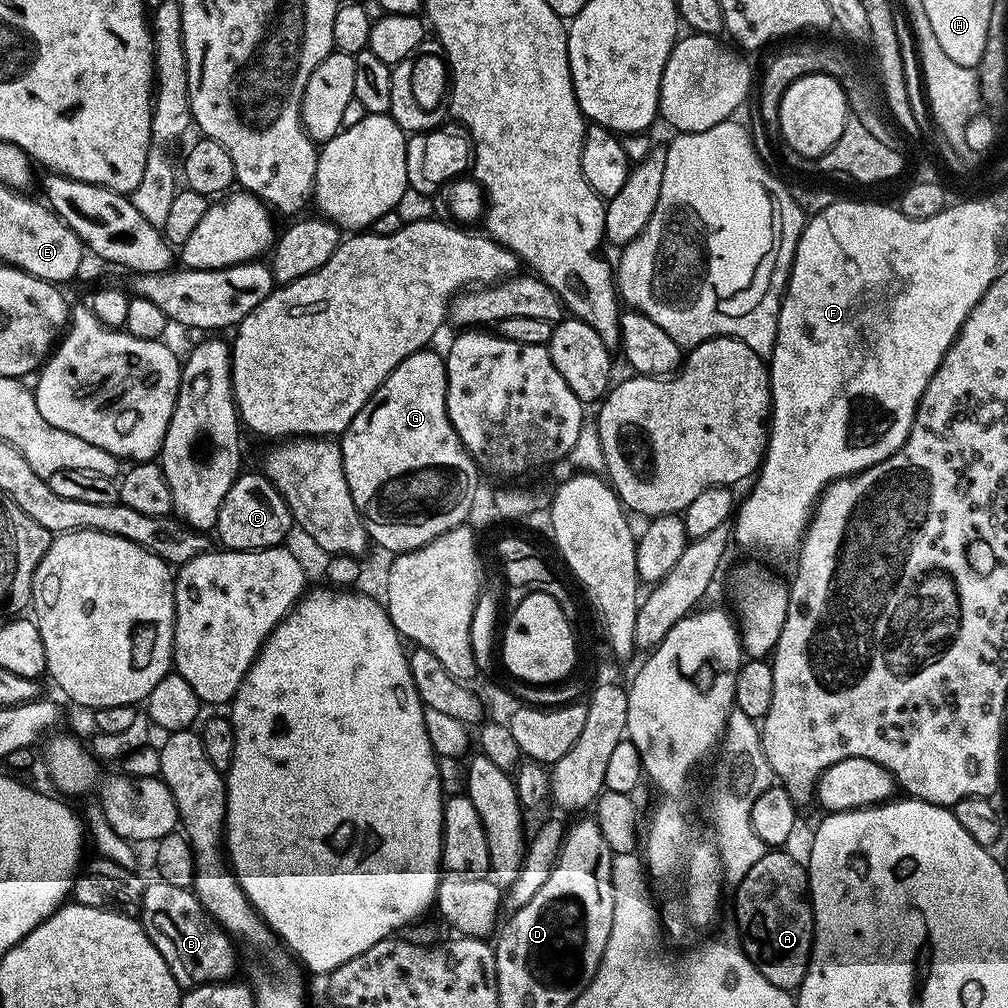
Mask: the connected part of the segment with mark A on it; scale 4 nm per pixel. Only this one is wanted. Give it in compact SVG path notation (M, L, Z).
M788 850L765 851L754 866L742 878L742 882L735 885L736 892L736 921L734 927L738 933L738 939L744 946L744 955L754 962L754 966L770 982L779 988L789 990L799 989L804 981L804 975L808 969L808 960L812 956L812 937L814 925L812 922L812 902L808 895L808 873L805 865L800 864L791 856Z

